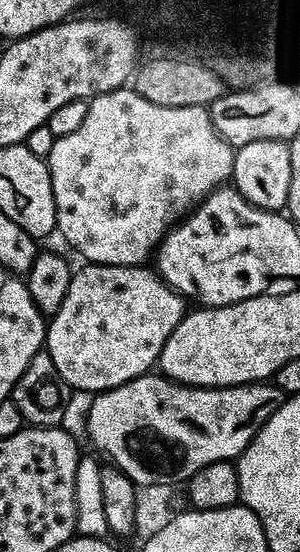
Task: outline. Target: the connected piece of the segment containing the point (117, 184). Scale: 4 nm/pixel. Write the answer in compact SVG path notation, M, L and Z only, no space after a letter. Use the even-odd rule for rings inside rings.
M123 86L115 92L105 92L93 97L88 103L84 122L80 123L70 134L57 137L48 157L50 177L52 178L52 194L58 219L57 231L79 252L83 261L91 264L132 264L135 266L151 259L152 253L161 244L166 233L179 218L185 217L199 202L206 199L215 188L221 188L233 177L235 149L216 130L210 117L209 107L200 106L156 106L156 102L148 102L133 87Z

